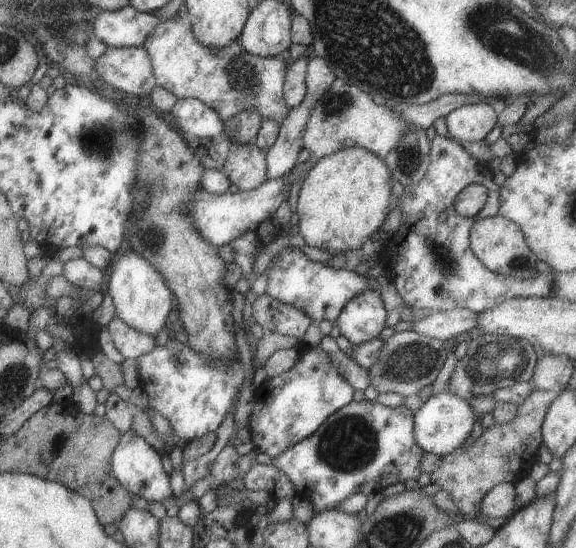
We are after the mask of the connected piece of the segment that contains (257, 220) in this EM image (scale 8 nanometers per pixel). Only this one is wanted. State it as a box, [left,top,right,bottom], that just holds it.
[184,156,317,247]

